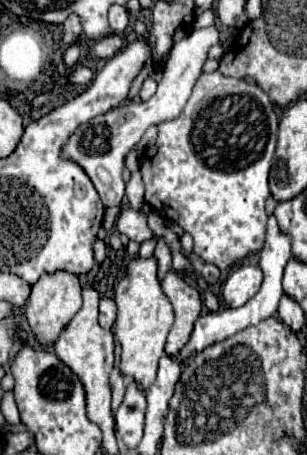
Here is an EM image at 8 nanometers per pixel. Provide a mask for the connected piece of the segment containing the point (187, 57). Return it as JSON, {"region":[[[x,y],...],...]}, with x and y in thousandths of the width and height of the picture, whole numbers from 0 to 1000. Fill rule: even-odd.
{"region":[[[707,57],[622,66],[596,88],[583,88],[557,105],[550,127],[537,132],[537,145],[531,145],[531,171],[492,220],[479,220],[479,224],[433,220],[407,233],[381,233],[342,251],[296,259],[290,268],[264,273],[231,295],[218,316],[199,325],[199,334],[192,334],[199,352],[238,352],[244,360],[257,360],[277,374],[277,382],[296,391],[309,418],[322,422],[322,431],[349,457],[388,453],[401,440],[407,400],[401,400],[397,380],[407,371],[407,338],[453,316],[466,290],[485,277],[518,273],[531,264],[564,264],[564,259],[577,259],[577,251],[590,251],[642,171],[661,158],[674,114],[694,97],[713,97]]]}

